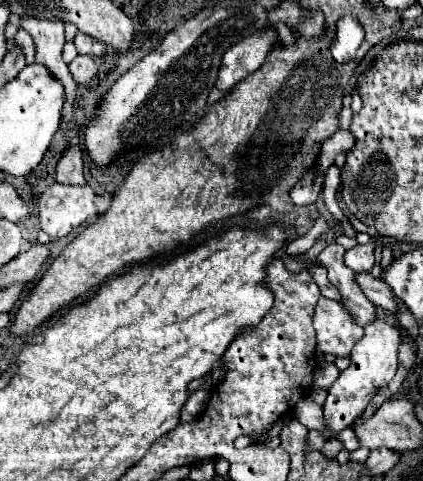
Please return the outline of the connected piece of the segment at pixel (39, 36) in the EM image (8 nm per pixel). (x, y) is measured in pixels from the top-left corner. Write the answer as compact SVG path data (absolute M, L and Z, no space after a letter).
M25 18L21 20L21 28L25 28L35 44L35 64L45 66L55 80L65 86L65 104L61 110L61 124L73 122L75 114L75 82L69 76L67 64L61 58L61 50L65 44L65 30L61 20L37 20Z

